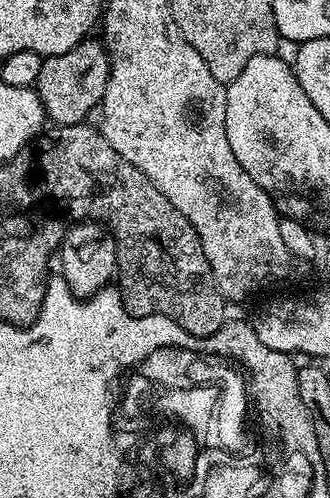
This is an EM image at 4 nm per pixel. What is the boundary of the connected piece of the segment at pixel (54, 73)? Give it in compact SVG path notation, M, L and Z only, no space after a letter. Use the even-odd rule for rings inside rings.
M88 38L73 46L73 50L65 50L65 54L46 57L41 74L37 74L37 82L33 85L43 103L46 119L55 126L84 123L87 115L102 105L110 73L111 59L99 38Z

